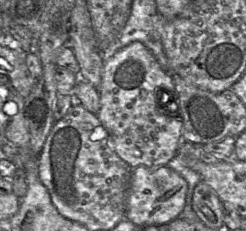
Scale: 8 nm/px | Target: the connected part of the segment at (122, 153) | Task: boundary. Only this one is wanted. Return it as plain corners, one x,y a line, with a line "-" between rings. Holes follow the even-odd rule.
132,42
106,58
98,91
100,109
96,115
110,135
112,148
132,169
137,166
164,166
177,155
178,148
183,140
183,122
180,109
177,112
170,106
170,97
173,97
179,103
173,75
161,68
154,55
143,43
-
163,92
168,94
166,103
169,104
169,108
163,108
160,104
159,94

